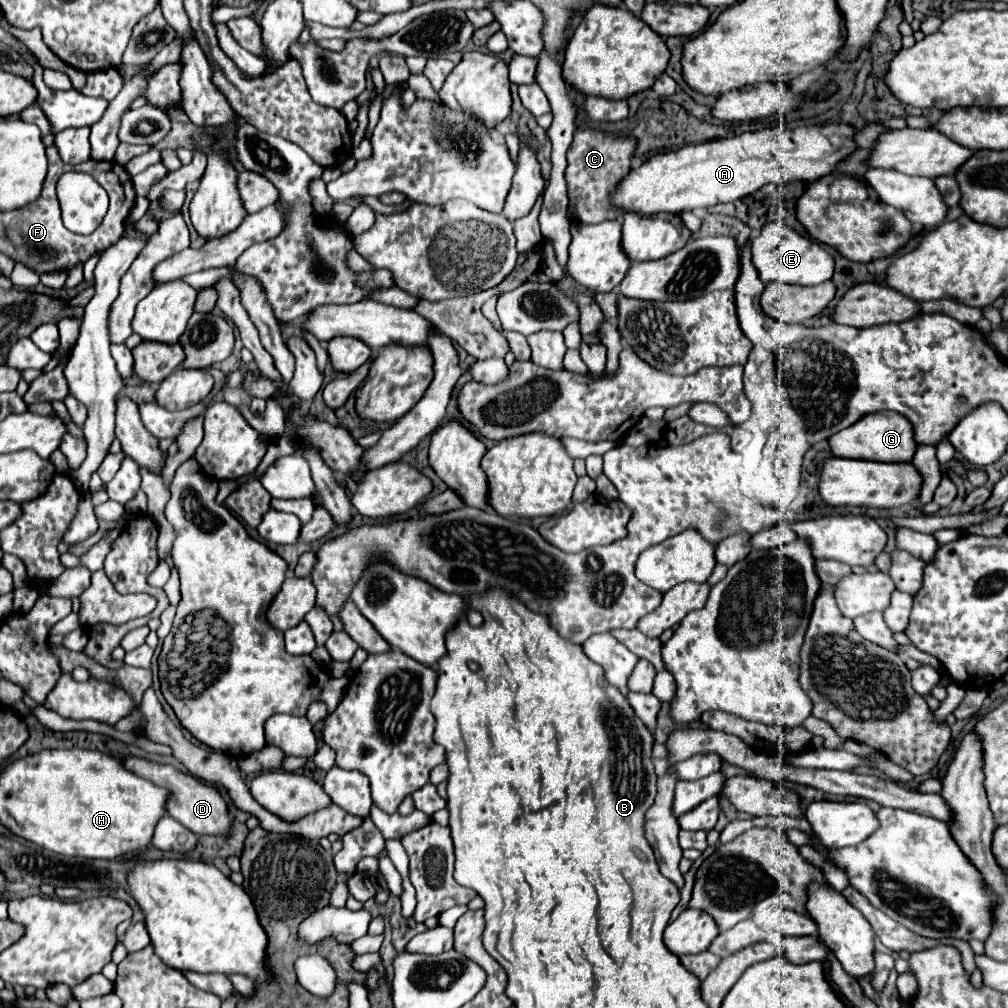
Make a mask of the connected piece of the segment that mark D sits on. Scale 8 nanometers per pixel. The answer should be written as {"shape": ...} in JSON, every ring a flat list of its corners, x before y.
{"shape":[[129,756,125,758,125,768,141,778,147,778,151,780,153,784,157,786,163,786,169,790,169,798,167,798,167,814,175,820,179,820,185,828,189,828,193,834,229,834,231,830,231,822,233,818,229,816,229,810,227,810,227,804,225,800,221,798,219,790,213,788,211,784,205,784,201,782,199,778,191,776,191,774,183,774,179,772,177,768,173,766,163,766,163,764,157,764,157,762,151,762,151,760,145,760,145,758,135,758,135,756]]}

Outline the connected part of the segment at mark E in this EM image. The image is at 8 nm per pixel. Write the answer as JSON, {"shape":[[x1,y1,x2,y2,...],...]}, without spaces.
{"shape":[[775,220,761,228,761,234,751,240,751,260,759,272,759,278,767,282,787,282,801,286,815,286,833,276,833,258,827,250,823,250,817,242,803,238,785,222]]}

